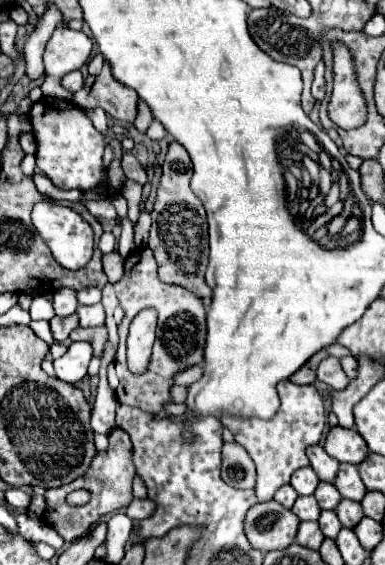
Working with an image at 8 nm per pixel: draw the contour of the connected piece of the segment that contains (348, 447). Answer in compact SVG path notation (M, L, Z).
M335 426L327 434L325 452L339 462L361 464L367 458L369 448L365 448L365 440L361 440L361 434L357 430L345 430L341 426Z

